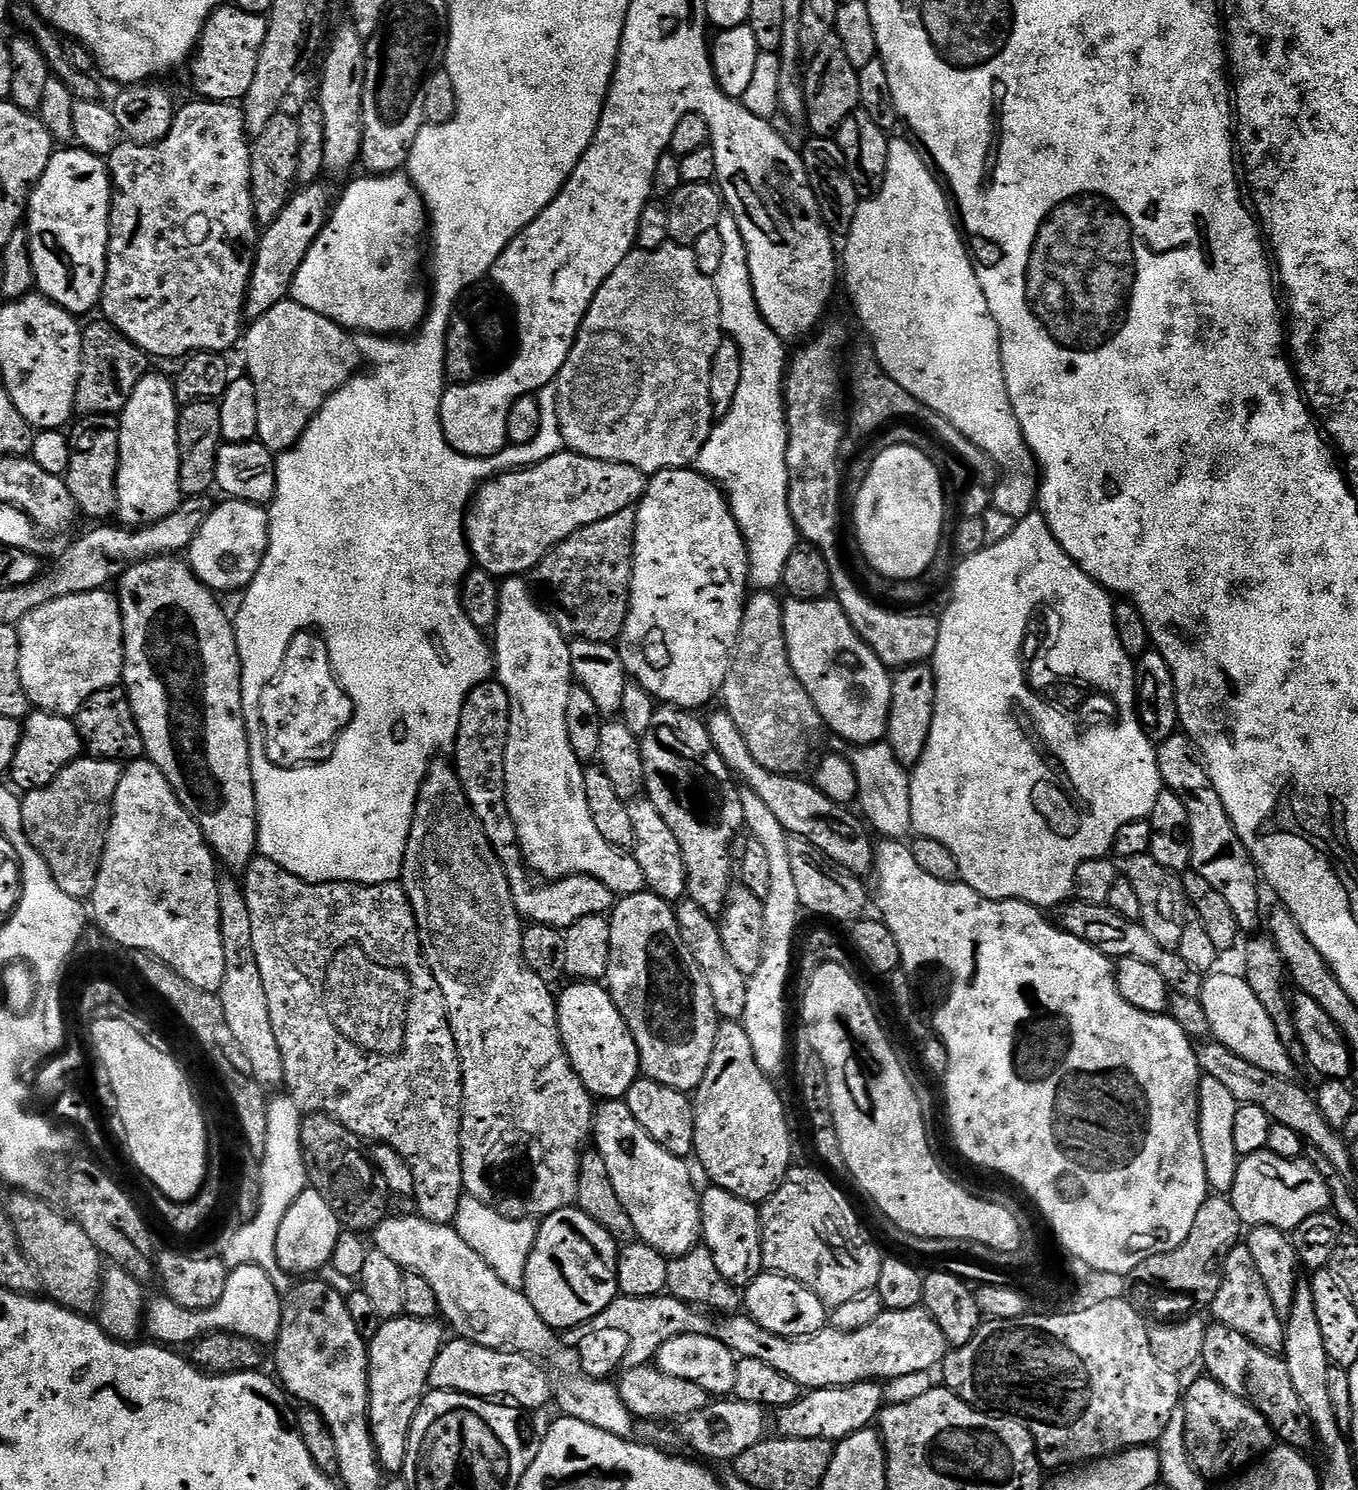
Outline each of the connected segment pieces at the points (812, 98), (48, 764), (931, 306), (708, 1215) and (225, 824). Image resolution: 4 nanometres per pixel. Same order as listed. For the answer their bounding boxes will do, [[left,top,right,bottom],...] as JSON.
[[803,34,860,138],[10,711,82,793],[842,138,1042,521],[700,1186,764,1286],[118,554,260,874]]

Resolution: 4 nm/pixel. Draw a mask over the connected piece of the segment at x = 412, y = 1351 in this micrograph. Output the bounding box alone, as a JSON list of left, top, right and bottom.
[368,1315,446,1474]

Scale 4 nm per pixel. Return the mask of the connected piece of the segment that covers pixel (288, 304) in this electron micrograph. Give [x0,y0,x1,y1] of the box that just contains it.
[242,298,362,454]

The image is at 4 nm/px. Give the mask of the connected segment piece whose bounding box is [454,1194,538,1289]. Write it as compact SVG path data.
M465 1194L460 1199L454 1227L466 1244L472 1246L493 1268L502 1282L512 1288L523 1289L526 1262L536 1241L536 1220L511 1220L495 1212L490 1205L482 1203L478 1198Z

